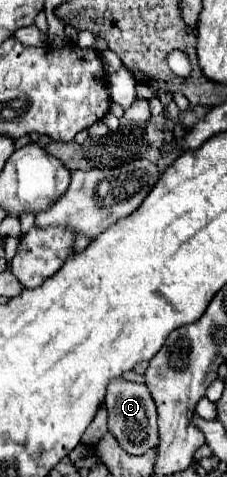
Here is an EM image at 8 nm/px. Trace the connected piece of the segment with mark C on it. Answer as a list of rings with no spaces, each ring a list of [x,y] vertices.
[[[115,380],[107,388],[105,406],[109,408],[109,432],[129,454],[143,454],[157,442],[157,410],[153,396],[145,384]]]

